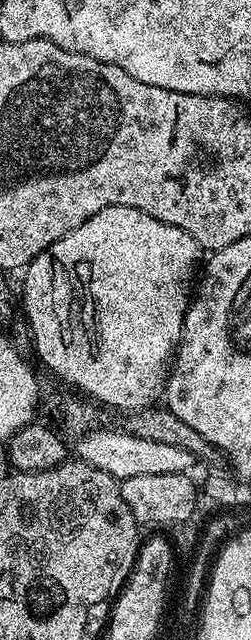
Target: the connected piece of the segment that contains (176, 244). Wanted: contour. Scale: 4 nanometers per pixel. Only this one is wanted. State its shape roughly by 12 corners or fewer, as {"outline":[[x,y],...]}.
{"outline":[[101,208],[22,276],[34,352],[157,405],[198,243]]}

